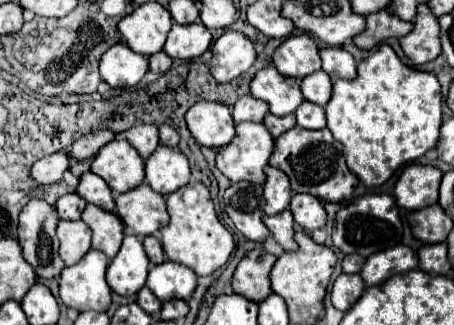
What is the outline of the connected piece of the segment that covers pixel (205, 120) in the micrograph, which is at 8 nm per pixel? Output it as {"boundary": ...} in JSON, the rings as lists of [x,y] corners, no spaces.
{"boundary":[[[197,102],[185,114],[193,138],[207,148],[221,148],[235,138],[231,112],[221,102]]]}

